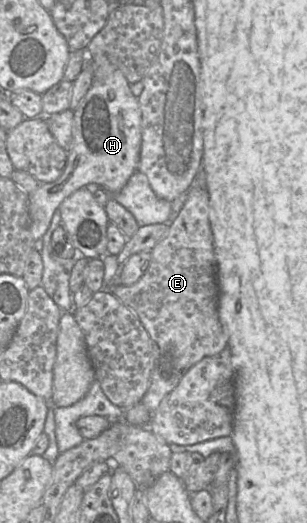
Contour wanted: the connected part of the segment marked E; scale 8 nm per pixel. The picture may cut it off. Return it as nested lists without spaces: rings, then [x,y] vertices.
[[[192,186],[187,191],[186,201],[177,216],[170,222],[169,231],[166,237],[152,248],[148,269],[135,284],[113,285],[110,289],[108,289],[108,287],[105,287],[104,290],[110,291],[124,305],[129,307],[138,316],[142,325],[152,339],[152,342],[154,344],[154,361],[150,373],[150,384],[140,402],[146,406],[148,411],[154,413],[161,404],[162,400],[177,387],[182,377],[192,366],[201,361],[203,358],[215,356],[221,353],[224,349],[228,348],[228,337],[220,323],[217,310],[219,289],[216,280],[216,261],[214,255],[213,235],[209,220],[209,195],[207,190],[202,188],[202,186]]]

